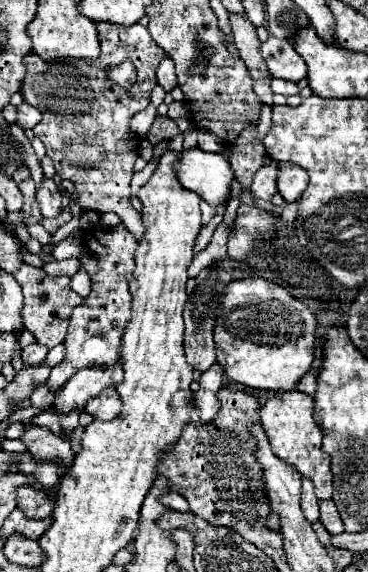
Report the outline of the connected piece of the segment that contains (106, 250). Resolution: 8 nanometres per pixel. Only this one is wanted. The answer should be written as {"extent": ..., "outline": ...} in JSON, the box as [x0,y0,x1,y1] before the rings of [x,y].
{"extent":[47,227,139,393],"outline":[[[91,227],[83,231],[81,237],[83,237],[83,245],[87,245],[87,249],[99,259],[99,271],[91,279],[93,289],[85,299],[83,307],[77,307],[71,313],[69,337],[65,341],[67,355],[59,365],[51,369],[51,375],[47,379],[47,387],[51,393],[55,393],[79,369],[115,365],[115,359],[119,357],[121,335],[131,315],[131,293],[127,285],[133,275],[133,255],[139,241],[125,227],[113,227],[113,229]]]}

